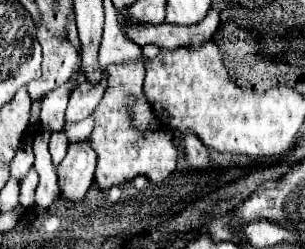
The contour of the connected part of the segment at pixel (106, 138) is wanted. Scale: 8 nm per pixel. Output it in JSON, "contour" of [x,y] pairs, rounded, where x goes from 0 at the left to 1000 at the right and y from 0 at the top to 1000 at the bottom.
{"contour":[[[420,245],[400,261],[348,269],[354,293],[354,357],[334,422],[315,430],[302,470],[315,470],[315,510],[295,542],[302,590],[321,614],[315,663],[315,735],[328,759],[361,759],[374,743],[400,743],[407,727],[433,727],[446,703],[479,703],[492,727],[538,727],[570,679],[584,647],[584,606],[564,574],[557,526],[498,526],[492,542],[459,542],[433,502],[426,430],[466,382],[472,325],[472,245]]]}

